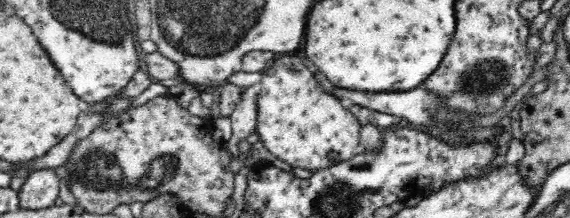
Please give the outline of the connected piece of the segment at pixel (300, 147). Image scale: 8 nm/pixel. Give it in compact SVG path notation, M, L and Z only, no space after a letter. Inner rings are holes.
M277 56L263 72L260 86L256 132L275 158L311 171L349 159L360 148L362 125L357 117L337 97L325 93L298 56Z

